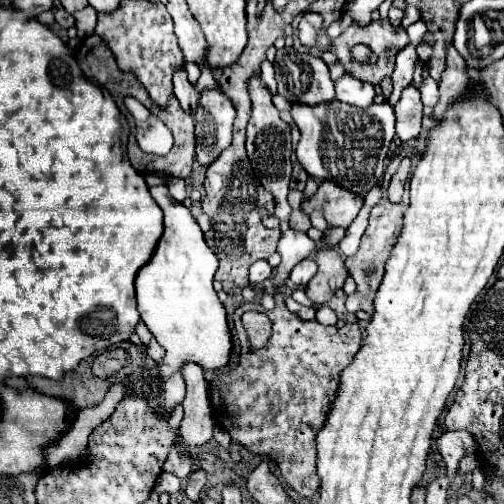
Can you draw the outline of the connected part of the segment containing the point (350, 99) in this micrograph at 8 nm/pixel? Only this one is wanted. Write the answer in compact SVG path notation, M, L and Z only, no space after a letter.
M343 75L335 81L335 93L337 93L339 101L355 105L359 109L371 107L373 99L375 99L375 87L371 83L359 81L351 75Z

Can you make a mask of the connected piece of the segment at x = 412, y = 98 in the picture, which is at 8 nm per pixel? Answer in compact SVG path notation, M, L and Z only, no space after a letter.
M409 85L403 89L399 103L395 105L397 115L397 137L405 143L415 139L421 133L421 119L423 119L423 103L419 91Z

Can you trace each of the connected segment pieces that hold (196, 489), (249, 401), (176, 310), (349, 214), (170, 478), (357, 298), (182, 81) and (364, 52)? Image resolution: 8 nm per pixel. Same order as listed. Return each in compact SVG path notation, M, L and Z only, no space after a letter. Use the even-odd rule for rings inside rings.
M197 469L187 477L187 485L185 485L185 495L191 501L198 501L201 497L201 491L205 487L205 471ZM193 475L193 477L191 477Z
M275 289L273 293L275 307L271 311L261 309L273 323L271 339L259 351L247 351L239 355L239 363L219 371L209 381L209 397L215 421L227 429L231 439L257 455L265 455L277 463L285 481L301 497L313 497L319 489L319 477L315 473L315 433L327 417L331 397L335 395L339 373L353 361L355 353L361 347L359 325L345 325L343 329L327 327L317 321L303 321L295 317L283 301L283 291Z
M165 185L149 187L151 197L161 207L165 219L165 231L151 255L151 259L137 271L137 311L143 323L149 327L159 345L167 351L165 363L159 369L161 393L159 413L171 413L185 397L185 383L179 375L179 365L195 361L203 369L217 369L227 365L231 353L231 335L227 327L225 307L219 303L213 289L213 275L219 267L217 255L207 247L203 231L193 219L191 211L169 195Z
M323 181L317 193L301 203L301 211L305 215L311 215L313 211L321 211L327 225L347 229L351 221L357 217L361 205L363 205L363 195L347 193L339 189L339 185L335 185L333 181Z
M163 472L154 486L153 491L158 494L177 493L179 491L179 483L181 483L179 477L175 477L173 473Z
M381 197L381 201L371 209L369 227L367 227L365 235L361 237L361 247L359 247L357 255L345 259L345 267L349 269L349 273L353 275L353 279L357 283L357 291L347 297L347 311L357 313L359 309L363 309L367 313L373 313L371 299L373 299L377 287L381 285L381 279L383 279L383 273L385 273L385 261L387 261L389 253L393 251L397 233L399 233L399 227L397 227L397 205L393 205L387 197Z
M185 67L177 69L175 71L175 81L173 81L173 87L175 87L175 97L179 101L179 105L185 109L185 113L193 115L195 113L195 105L197 105L197 89L191 87L191 83L187 81L187 71Z
M355 45L353 49L351 49L351 55L353 55L353 59L357 61L357 63L371 63L371 49L367 47L367 45Z

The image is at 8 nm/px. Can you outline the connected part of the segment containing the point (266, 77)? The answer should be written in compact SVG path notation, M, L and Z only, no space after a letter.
M264 60L261 64L261 80L267 88L271 91L272 94L276 92L276 80L275 80L275 69L272 66L273 63L268 60Z

